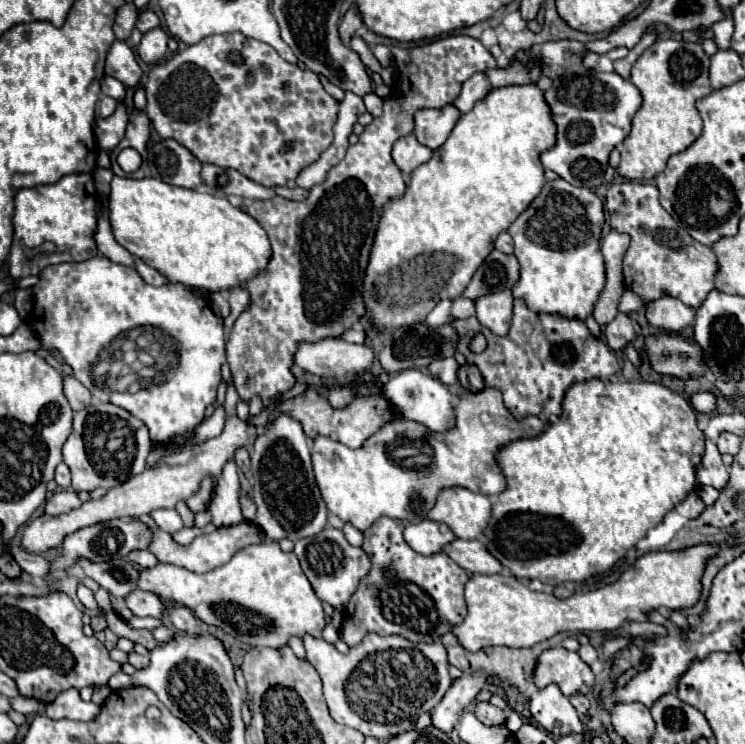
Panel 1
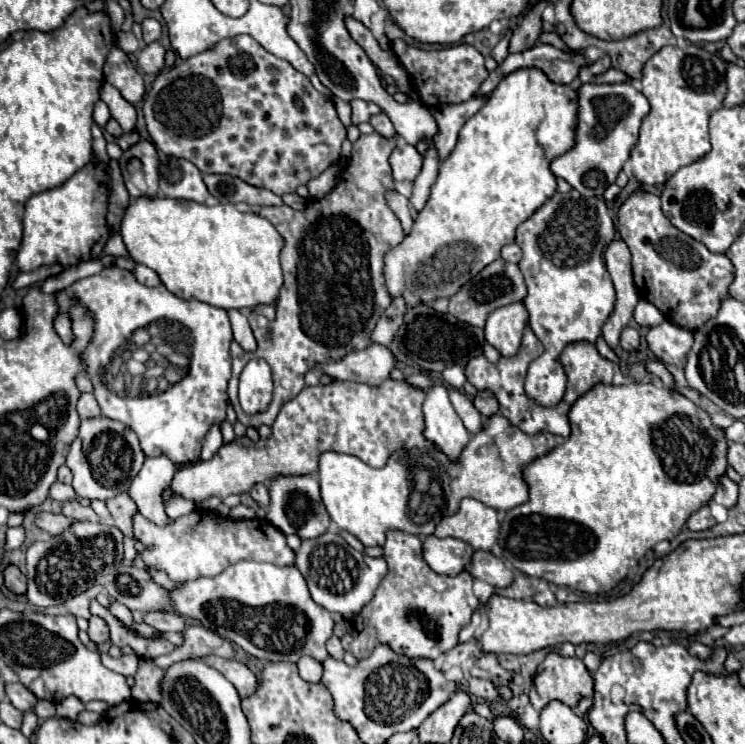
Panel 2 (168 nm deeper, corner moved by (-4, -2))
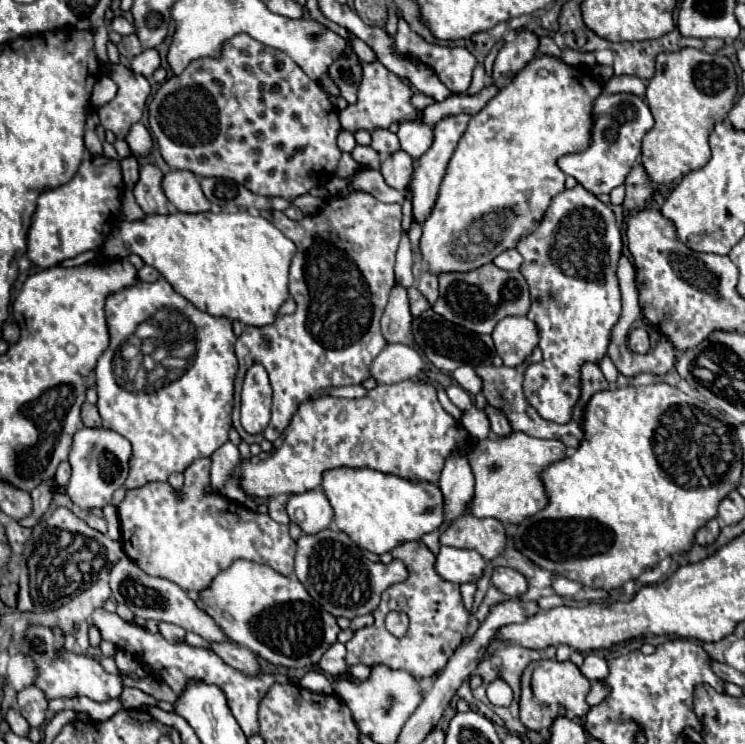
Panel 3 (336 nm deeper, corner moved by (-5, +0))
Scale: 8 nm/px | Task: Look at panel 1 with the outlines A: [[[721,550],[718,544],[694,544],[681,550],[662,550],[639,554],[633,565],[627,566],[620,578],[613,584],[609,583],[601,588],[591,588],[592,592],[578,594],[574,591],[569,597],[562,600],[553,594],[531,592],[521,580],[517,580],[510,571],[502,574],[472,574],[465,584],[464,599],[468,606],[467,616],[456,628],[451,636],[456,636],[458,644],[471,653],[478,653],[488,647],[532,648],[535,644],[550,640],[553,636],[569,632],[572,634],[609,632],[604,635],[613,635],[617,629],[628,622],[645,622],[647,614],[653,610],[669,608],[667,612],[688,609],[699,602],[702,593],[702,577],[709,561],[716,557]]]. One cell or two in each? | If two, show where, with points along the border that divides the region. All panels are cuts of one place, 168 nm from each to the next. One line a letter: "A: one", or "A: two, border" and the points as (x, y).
A: one

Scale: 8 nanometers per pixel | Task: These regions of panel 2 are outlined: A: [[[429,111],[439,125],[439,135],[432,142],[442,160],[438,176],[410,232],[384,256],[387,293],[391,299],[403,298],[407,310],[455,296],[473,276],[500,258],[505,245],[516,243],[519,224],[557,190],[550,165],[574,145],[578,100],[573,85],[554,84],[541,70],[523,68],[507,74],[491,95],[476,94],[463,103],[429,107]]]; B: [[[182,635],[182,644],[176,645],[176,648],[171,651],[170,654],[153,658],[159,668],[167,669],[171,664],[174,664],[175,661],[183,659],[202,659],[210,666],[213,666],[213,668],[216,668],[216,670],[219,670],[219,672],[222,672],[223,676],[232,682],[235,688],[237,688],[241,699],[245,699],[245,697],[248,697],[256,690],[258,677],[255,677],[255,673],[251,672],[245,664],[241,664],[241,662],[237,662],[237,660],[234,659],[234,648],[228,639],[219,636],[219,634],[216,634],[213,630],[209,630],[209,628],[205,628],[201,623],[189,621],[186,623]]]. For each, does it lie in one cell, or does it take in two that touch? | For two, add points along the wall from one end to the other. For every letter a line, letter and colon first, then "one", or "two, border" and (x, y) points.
A: two, border (489, 95), (484, 104), (462, 125), (458, 131), (454, 147), (442, 160)
B: two, border (201, 658), (214, 654), (233, 659)

